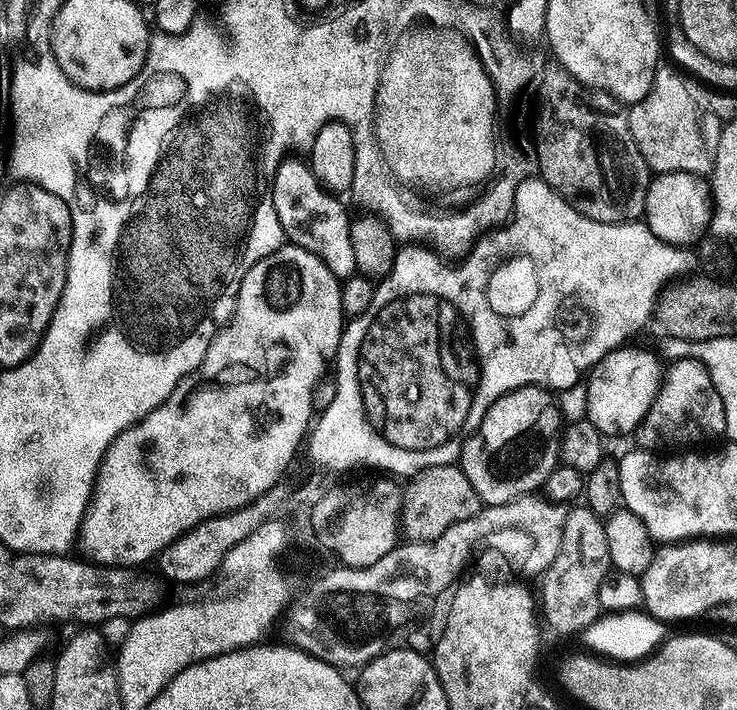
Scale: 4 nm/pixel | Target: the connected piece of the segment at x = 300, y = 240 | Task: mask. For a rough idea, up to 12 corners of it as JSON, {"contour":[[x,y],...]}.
{"contour":[[305,161],[272,183],[287,243],[343,282],[357,275],[350,215]]}

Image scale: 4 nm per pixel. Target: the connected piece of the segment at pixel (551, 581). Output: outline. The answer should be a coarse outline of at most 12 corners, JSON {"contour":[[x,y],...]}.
{"contour":[[569,511],[538,604],[560,636],[602,615],[604,520]]}

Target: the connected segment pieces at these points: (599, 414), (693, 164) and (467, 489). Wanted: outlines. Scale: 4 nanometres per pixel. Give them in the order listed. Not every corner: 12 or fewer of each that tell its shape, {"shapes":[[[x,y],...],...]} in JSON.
{"shapes":[[[618,347],[586,376],[586,419],[631,437],[660,389],[653,351]],[[675,67],[627,109],[653,173],[707,177],[702,108]],[[455,463],[411,477],[400,502],[405,541],[430,544],[482,501]]]}

